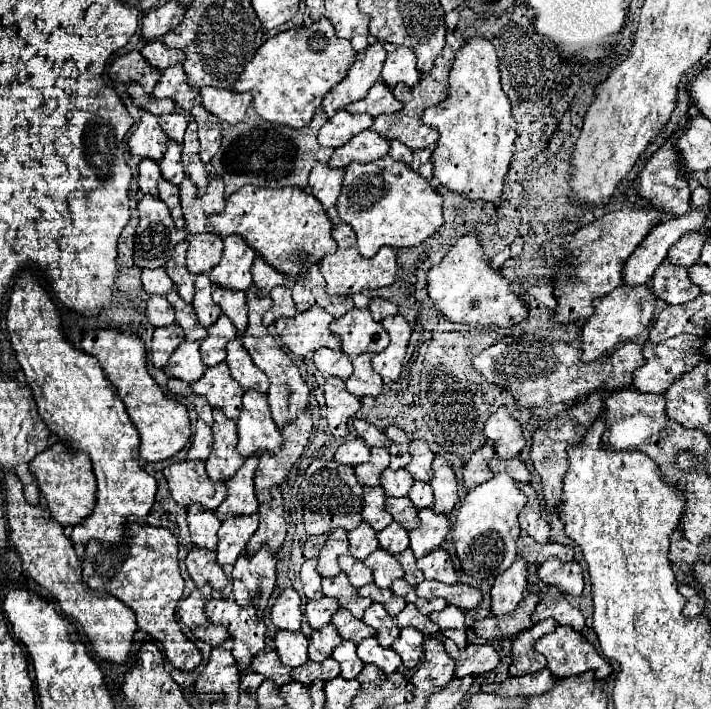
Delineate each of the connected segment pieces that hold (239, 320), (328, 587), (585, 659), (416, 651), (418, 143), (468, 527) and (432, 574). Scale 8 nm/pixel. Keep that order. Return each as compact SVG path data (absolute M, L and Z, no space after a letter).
M213 287L213 301L221 307L221 311L231 319L231 323L237 327L237 337L243 337L247 329L247 303L245 303L245 291L233 293L231 289L217 289Z
M339 573L337 577L325 577L323 579L323 595L337 599L339 605L349 609L351 615L357 619L361 619L365 609L373 603L373 601L361 599L357 595L357 589L353 589L353 585L347 581L345 573Z
M557 625L557 629L541 641L535 651L547 659L547 669L555 679L593 671L597 679L611 675L611 665L595 651L595 647L573 627Z
M405 627L405 629L399 633L397 641L391 645L391 649L393 649L395 653L399 653L403 665L405 665L407 669L413 669L413 667L419 665L419 661L421 661L421 657L423 657L423 639L425 639L425 637L423 637L421 633L417 633L417 629Z
M447 31L447 43L443 47L443 53L435 59L435 67L429 71L429 73L421 73L421 79L415 87L407 87L407 85L397 85L393 89L393 95L395 99L399 99L403 103L403 109L399 113L393 113L393 115L379 115L375 117L371 129L375 133L379 133L381 137L385 139L397 139L401 141L403 145L407 145L411 151L417 151L417 149L427 149L431 145L437 143L437 131L429 125L423 123L423 111L431 105L437 105L441 101L447 99L449 95L449 71L451 71L451 65L455 61L455 53L457 49L463 47L463 37L455 31Z
M495 475L487 483L481 483L477 489L469 491L461 501L453 523L453 543L461 569L473 579L493 579L517 557L517 539L519 539L519 521L517 515L525 505L525 495L517 489L515 481L507 475Z
M437 549L435 553L429 553L421 559L417 559L417 569L423 571L425 579L435 579L447 585L457 583L457 571L453 569L451 557L447 551Z

